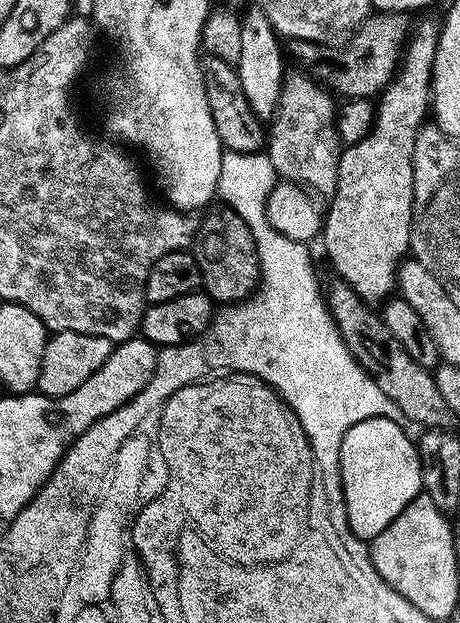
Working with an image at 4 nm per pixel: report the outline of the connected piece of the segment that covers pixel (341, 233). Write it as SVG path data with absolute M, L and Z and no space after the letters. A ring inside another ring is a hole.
M423 20L414 25L413 31L410 33L409 39L405 45L405 51L402 59L399 61L398 71L390 84L383 89L377 100L377 107L374 109L374 123L368 131L367 136L363 137L356 144L348 144L339 153L339 177L337 178L337 186L335 187L335 195L330 197L329 204L331 209L326 209L323 216L323 225L321 233L321 241L323 240L323 248L327 251L327 260L331 263L331 268L335 271L334 275L338 279L343 280L352 288L367 305L379 306L384 303L396 291L396 276L399 272L400 264L403 263L405 257L411 250L411 215L413 214L413 146L417 142L417 134L425 122L423 115L428 115L429 105L431 102L431 71L433 70L433 62L435 61L435 51L437 50L437 42L439 41L440 25L435 24L431 20Z

